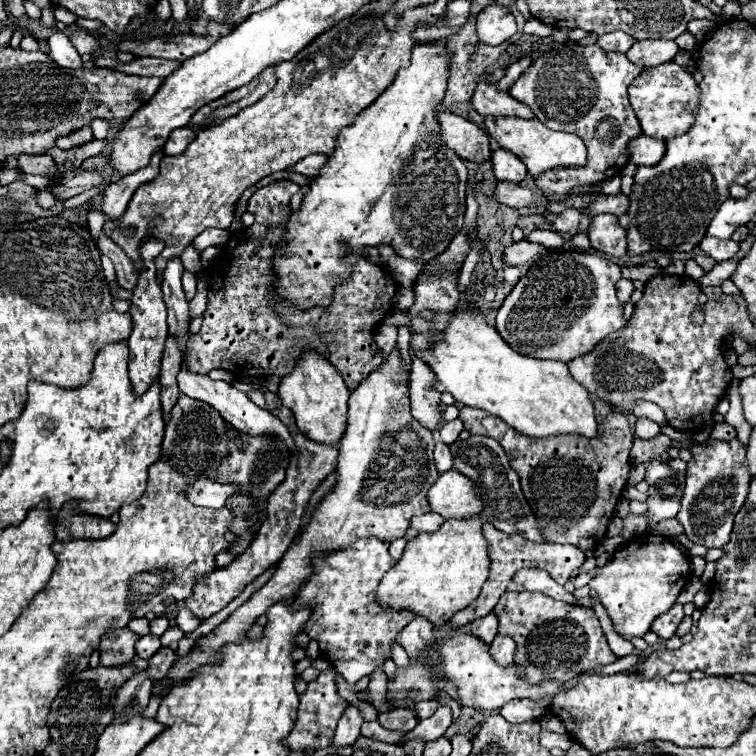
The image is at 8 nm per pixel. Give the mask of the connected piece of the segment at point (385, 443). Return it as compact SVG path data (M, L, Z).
M394 347L380 369L376 369L376 373L370 373L350 395L348 427L340 443L336 487L320 501L296 545L292 545L280 559L272 579L242 607L238 607L224 623L220 623L208 637L202 637L196 649L192 649L186 657L178 659L172 665L166 675L172 685L186 679L188 673L192 673L196 667L208 661L212 663L220 645L242 641L246 629L258 615L264 615L272 603L288 599L298 589L298 585L312 575L310 553L344 549L358 537L376 537L380 541L392 543L406 533L408 523L414 515L418 517L412 519L412 529L436 531L442 525L444 517L432 513L426 501L426 493L438 477L432 449L432 431L424 429L424 425L420 425L420 421L416 421L410 413L408 373L404 369L398 347Z

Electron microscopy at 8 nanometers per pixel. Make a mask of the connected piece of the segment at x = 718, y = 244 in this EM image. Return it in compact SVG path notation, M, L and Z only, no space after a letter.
M704 237L700 241L700 249L710 255L716 263L722 263L722 261L728 261L728 259L734 259L734 255L738 253L738 243L732 241L732 239L716 239L716 237Z

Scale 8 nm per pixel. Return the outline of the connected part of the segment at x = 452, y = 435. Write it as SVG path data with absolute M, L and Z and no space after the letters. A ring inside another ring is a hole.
M460 419L448 421L448 423L444 423L444 425L438 429L440 439L442 439L446 445L454 443L454 441L458 439L458 433L460 433L460 431L462 431L462 421L460 421Z

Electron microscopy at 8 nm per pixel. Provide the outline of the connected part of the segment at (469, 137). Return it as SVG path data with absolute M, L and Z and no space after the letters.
M438 111L436 119L444 145L460 159L482 163L490 157L490 137L478 125L450 111Z

